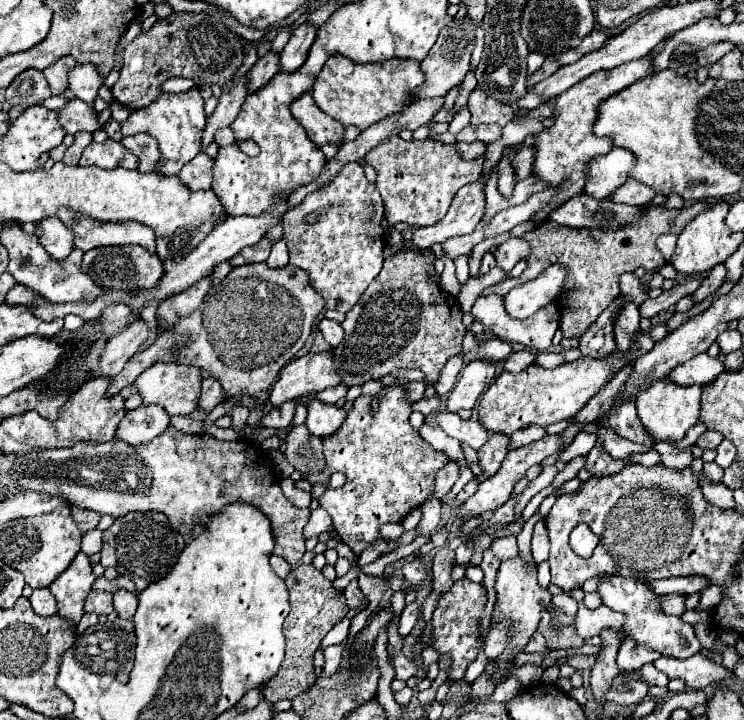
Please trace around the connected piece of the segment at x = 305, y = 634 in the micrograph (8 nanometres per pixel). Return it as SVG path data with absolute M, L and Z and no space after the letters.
M297 565L289 571L285 577L285 585L289 591L291 601L291 613L285 619L283 635L287 641L287 653L283 659L283 665L279 669L279 675L267 683L267 691L263 697L271 703L277 703L281 699L293 699L307 691L315 683L315 667L313 667L313 655L321 645L321 639L347 617L347 605L345 597L331 587L331 581L323 577L321 571L317 571L313 565Z

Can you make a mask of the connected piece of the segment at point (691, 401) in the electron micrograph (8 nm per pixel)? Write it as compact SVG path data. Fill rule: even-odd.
M663 379L663 383L655 383L651 391L643 391L643 395L639 395L639 399L635 401L637 415L655 441L681 443L685 433L699 421L701 393L703 387L677 387L667 383L667 379Z

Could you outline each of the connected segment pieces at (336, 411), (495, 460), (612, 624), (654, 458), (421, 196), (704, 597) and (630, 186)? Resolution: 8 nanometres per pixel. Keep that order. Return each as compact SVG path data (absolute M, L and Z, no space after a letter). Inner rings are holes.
M311 401L307 405L307 429L317 435L317 437L327 437L331 435L331 431L339 429L339 425L343 423L345 419L345 409L343 407L337 407L337 405L327 405L327 403L321 403L321 401Z
M489 431L487 443L477 451L479 463L485 469L485 477L491 477L497 473L497 469L501 467L501 461L509 453L509 441L511 441L509 435Z
M581 588L566 592L568 595L571 595L571 597L577 599L579 603L575 627L577 627L577 633L579 633L583 639L593 637L593 635L599 635L599 633L605 631L605 629L615 629L615 631L619 631L619 629L623 627L623 623L627 621L627 617L625 617L623 613L617 613L617 611L609 609L607 605L601 605L601 607L595 609L595 611L583 607L583 592Z
M651 449L651 451L645 451L645 453L633 453L633 455L627 457L627 461L641 463L641 465L645 465L645 467L653 467L653 465L661 463L661 457L659 457L659 453L657 453L655 449Z
M391 137L387 143L383 143L383 147L377 147L375 151L371 151L371 155L367 155L365 159L369 165L373 165L373 169L377 171L377 189L383 197L385 203L385 219L391 227L395 227L397 223L409 223L415 227L425 227L425 225L435 225L437 221L441 221L455 197L455 193L467 185L476 181L480 176L483 168L483 158L479 157L471 161L461 159L460 153L455 145L445 145L439 141L403 141L401 137Z
M715 585L703 589L699 595L701 595L701 599L699 599L697 611L709 611L709 609L713 609L713 607L719 603L719 599L721 599L721 591L719 591Z
M629 179L623 187L619 187L619 191L615 191L611 197L607 197L613 203L627 203L627 205L637 205L643 207L651 201L651 197L655 195L655 191L651 191L651 187Z

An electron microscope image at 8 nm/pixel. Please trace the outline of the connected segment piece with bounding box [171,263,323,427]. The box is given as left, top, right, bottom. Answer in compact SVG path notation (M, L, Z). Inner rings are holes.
M267 263L233 267L233 271L211 289L203 307L171 327L191 337L189 347L175 351L179 355L177 361L201 367L205 377L219 379L227 397L257 397L265 409L251 409L247 423L259 427L259 419L271 409L271 385L303 347L321 311L323 299L309 287L303 269L291 265L271 269Z

